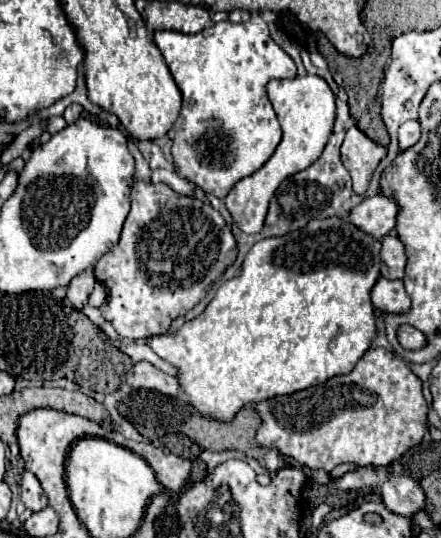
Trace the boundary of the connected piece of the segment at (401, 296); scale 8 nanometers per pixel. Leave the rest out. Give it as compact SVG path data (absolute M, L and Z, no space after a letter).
M380 277L372 287L372 303L376 309L388 313L404 313L404 309L408 309L410 305L402 281L390 281L386 277Z

